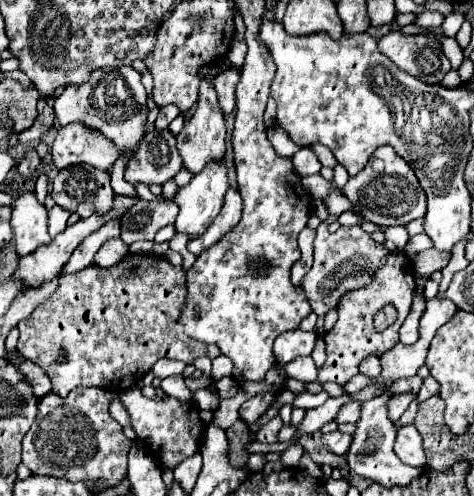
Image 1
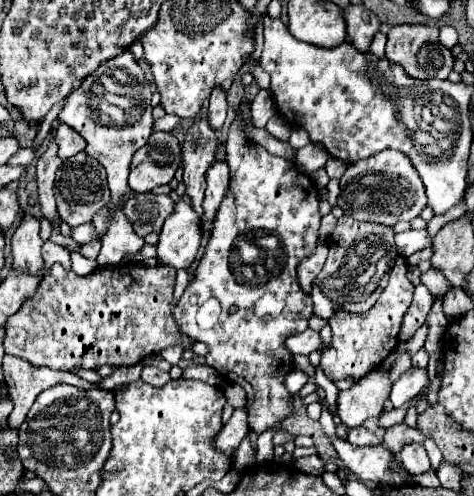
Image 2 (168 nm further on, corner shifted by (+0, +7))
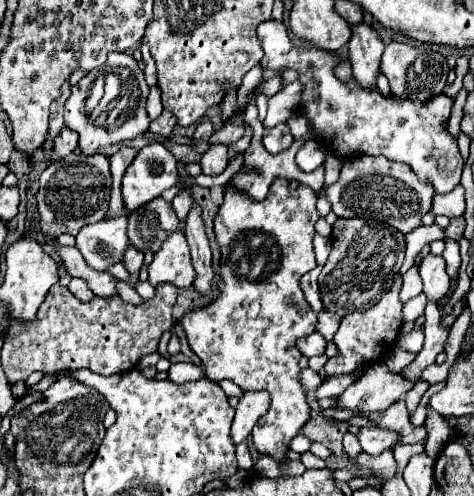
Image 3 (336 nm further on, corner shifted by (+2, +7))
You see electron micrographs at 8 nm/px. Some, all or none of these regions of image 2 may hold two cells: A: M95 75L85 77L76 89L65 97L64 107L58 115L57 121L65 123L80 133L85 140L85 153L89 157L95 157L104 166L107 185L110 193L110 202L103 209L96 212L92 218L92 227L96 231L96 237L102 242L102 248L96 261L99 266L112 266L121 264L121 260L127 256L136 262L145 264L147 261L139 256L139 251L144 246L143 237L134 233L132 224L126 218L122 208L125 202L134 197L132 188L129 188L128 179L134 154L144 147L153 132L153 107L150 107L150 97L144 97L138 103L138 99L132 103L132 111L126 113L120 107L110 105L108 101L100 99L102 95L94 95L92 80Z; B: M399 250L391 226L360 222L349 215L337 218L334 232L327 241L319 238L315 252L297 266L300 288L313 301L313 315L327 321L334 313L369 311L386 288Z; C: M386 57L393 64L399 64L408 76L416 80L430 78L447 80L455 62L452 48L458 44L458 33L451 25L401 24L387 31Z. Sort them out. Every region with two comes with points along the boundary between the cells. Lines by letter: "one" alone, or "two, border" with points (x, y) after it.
A: two, border (121, 209), (113, 215), (113, 219), (102, 240)
B: two, border (326, 241), (328, 247), (327, 255), (323, 267), (310, 285), (310, 293)
C: two, border (440, 27), (437, 36), (450, 50)

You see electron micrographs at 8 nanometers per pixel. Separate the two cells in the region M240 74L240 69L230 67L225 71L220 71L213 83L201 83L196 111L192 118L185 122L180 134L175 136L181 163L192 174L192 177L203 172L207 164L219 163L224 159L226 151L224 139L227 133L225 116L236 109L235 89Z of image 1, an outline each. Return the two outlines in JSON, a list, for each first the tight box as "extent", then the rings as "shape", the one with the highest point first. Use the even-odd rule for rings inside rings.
[{"extent":[213,67,240,116],"shape":[[[230,67],[225,71],[220,71],[215,80],[213,80],[217,103],[220,105],[220,111],[222,111],[224,116],[228,116],[236,109],[235,89],[237,81],[240,79],[240,74],[240,69]]]},{"extent":[175,82,227,177],"shape":[[[203,82],[199,90],[199,100],[196,111],[192,115],[192,118],[185,122],[180,134],[175,136],[181,163],[183,163],[184,168],[192,174],[192,177],[203,172],[207,164],[219,163],[219,161],[223,160],[226,151],[224,144],[227,133],[225,116],[222,115],[220,105],[217,103],[216,89],[213,83]]]}]

